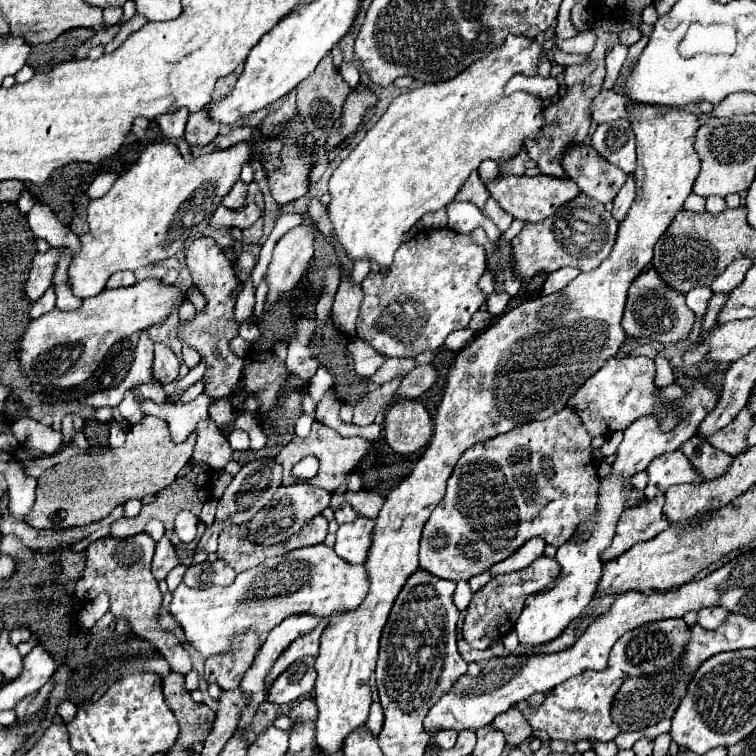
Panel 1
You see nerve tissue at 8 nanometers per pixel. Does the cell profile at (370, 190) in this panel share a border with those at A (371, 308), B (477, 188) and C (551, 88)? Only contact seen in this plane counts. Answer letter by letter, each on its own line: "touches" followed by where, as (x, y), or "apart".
A: touches (394, 254)
B: touches (464, 182)
C: touches (522, 89)

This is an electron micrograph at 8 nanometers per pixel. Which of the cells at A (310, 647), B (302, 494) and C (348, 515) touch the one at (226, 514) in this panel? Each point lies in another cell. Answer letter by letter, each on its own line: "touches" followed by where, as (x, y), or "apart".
A: apart
B: touches (264, 504)
C: apart

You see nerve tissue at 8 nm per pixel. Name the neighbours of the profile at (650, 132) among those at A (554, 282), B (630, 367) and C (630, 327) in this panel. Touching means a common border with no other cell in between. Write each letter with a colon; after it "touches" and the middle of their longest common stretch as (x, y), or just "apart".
A: touches (563, 287)
B: touches (586, 380)
C: touches (626, 300)

